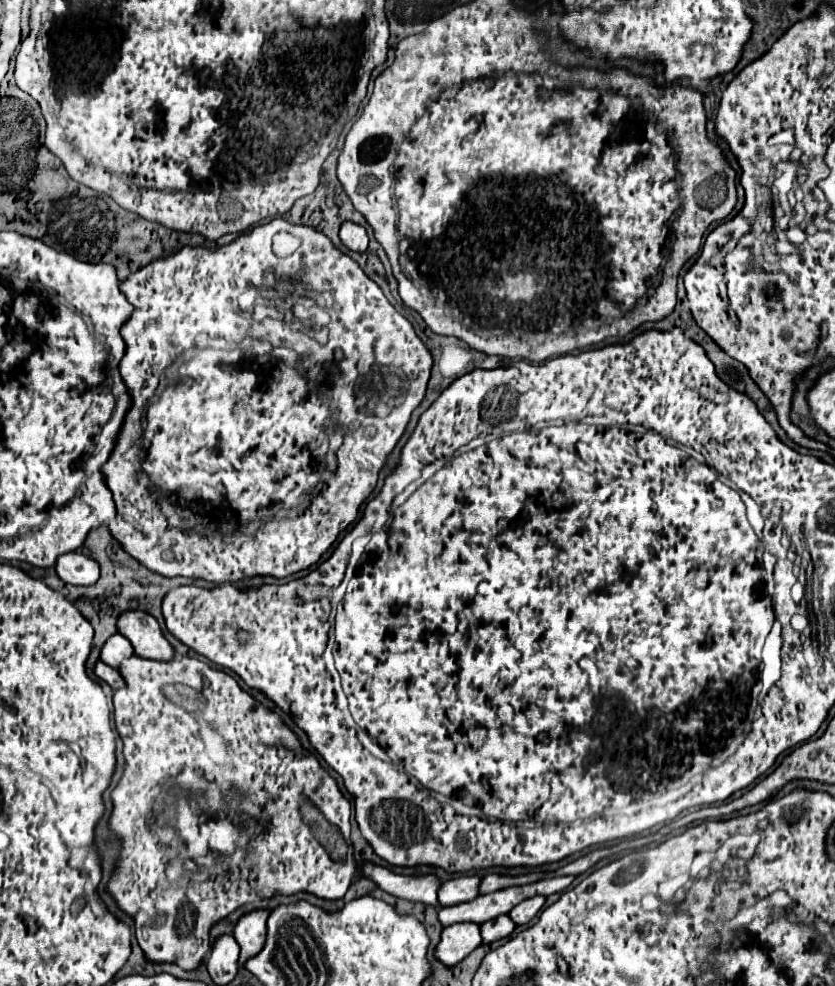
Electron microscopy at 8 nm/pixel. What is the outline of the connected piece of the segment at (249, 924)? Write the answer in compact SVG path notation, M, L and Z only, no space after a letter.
M259 909L259 911L247 913L245 917L239 919L233 937L241 947L241 957L239 957L241 967L247 959L255 957L263 949L263 943L267 937L267 917L269 917L269 913Z

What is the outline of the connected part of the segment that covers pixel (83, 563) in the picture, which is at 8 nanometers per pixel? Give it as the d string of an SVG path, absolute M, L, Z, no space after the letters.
M83 553L59 555L55 571L69 585L93 585L99 579L99 565Z

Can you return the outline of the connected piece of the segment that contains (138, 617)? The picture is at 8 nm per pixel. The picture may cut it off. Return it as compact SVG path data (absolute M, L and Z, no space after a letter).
M123 611L117 617L117 633L129 639L139 657L157 661L173 659L173 647L167 643L159 623L145 611Z

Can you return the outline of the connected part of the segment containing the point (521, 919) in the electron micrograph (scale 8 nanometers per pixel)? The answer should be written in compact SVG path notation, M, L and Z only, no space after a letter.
M533 897L533 899L529 899L529 901L523 901L523 903L519 903L519 905L509 913L509 917L511 917L513 923L525 925L525 923L529 923L529 921L537 915L537 911L543 907L543 903L545 903L543 897Z

